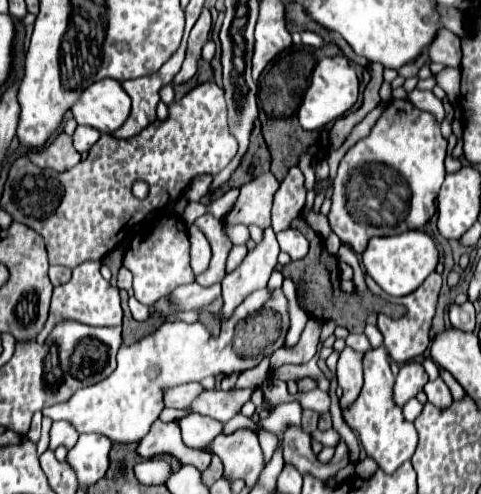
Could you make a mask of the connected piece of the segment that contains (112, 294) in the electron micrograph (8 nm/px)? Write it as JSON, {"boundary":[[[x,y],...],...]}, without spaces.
{"boundary":[[[86,261],[84,265],[78,265],[72,271],[72,279],[60,287],[54,289],[52,305],[50,305],[50,317],[44,325],[44,329],[38,333],[36,341],[44,343],[48,333],[52,331],[52,325],[56,321],[62,321],[64,317],[76,319],[84,325],[98,325],[98,327],[116,327],[122,325],[122,307],[120,307],[120,293],[116,287],[112,287],[102,275],[100,275],[100,263],[98,261]]]}

